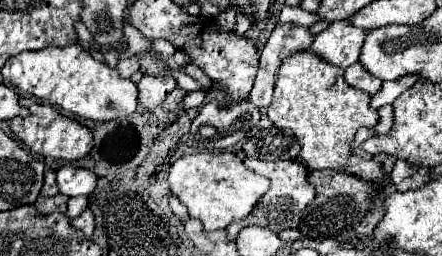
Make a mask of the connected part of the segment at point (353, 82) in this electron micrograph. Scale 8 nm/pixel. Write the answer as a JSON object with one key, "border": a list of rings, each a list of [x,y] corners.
{"border":[[[355,63],[353,67],[347,67],[345,69],[345,83],[355,87],[355,89],[361,89],[369,95],[375,95],[379,89],[381,89],[381,79],[375,79],[373,75],[369,75],[361,63]]]}

